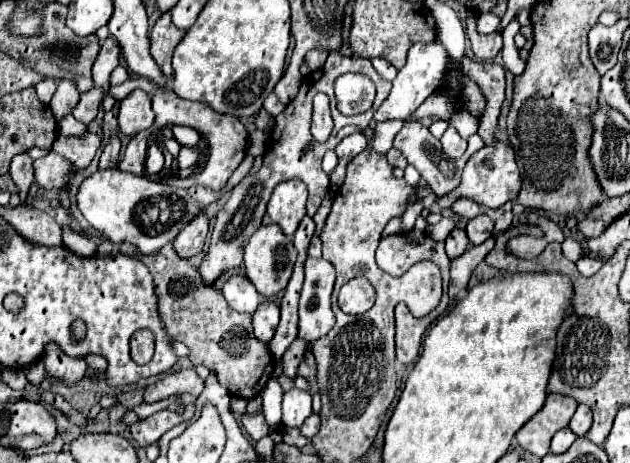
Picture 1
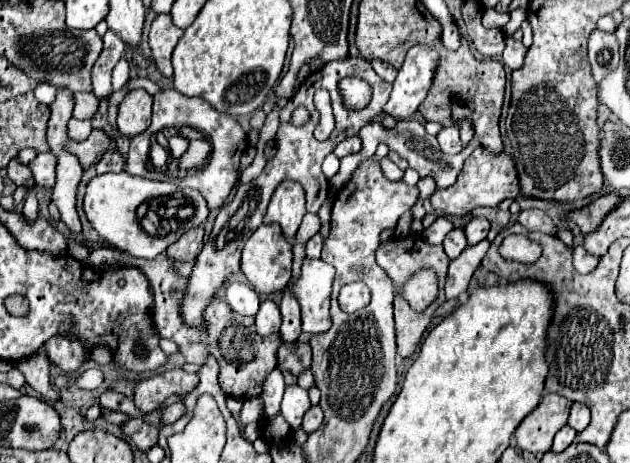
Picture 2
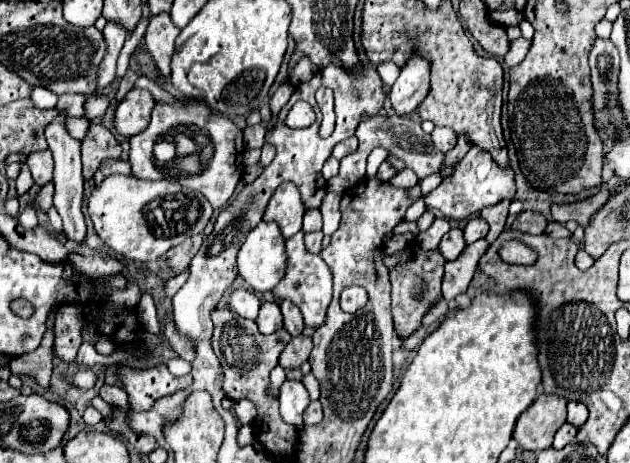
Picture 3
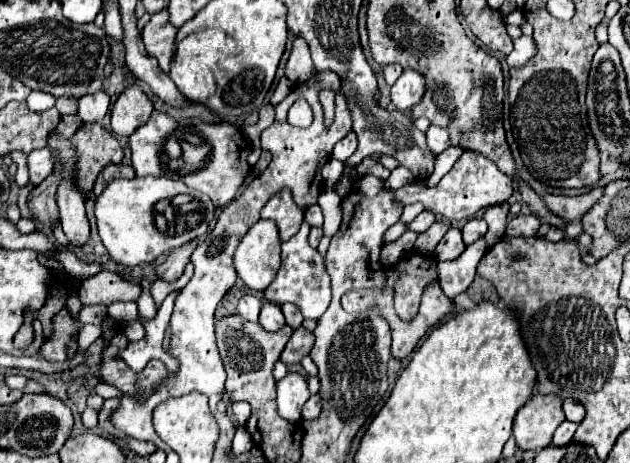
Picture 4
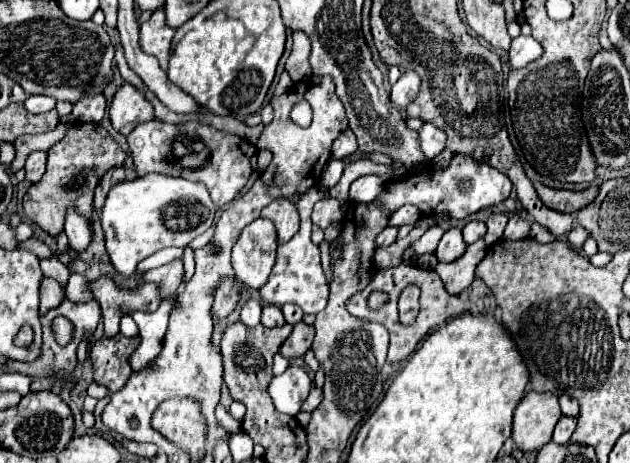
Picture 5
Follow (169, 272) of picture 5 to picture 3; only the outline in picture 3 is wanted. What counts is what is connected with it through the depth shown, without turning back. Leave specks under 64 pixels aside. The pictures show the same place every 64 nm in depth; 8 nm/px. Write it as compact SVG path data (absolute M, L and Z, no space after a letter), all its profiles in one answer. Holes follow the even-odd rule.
M192 236L188 240L184 240L184 244L178 244L176 248L170 248L166 252L166 264L174 274L180 274L188 268L192 256L198 252L202 244L202 236Z

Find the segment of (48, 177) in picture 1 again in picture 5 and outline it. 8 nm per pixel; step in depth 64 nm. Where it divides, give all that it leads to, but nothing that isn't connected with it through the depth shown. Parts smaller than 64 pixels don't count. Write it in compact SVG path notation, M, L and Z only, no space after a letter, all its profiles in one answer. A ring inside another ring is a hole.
M32 152L26 160L24 170L26 170L26 180L28 182L32 182L32 184L38 182L46 172L46 152Z

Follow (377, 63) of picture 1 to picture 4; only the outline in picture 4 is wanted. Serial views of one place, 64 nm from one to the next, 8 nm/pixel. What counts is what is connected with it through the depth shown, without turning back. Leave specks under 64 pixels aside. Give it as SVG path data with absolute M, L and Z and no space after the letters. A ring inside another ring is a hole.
M389 64L384 67L383 74L388 85L392 86L402 74L403 68L399 64Z

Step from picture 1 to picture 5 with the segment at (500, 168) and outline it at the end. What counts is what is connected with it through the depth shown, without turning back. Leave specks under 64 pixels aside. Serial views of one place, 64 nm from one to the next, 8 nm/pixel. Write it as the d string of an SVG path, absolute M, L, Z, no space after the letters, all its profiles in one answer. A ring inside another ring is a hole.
M456 154L446 168L434 170L434 176L430 174L412 176L412 186L398 188L398 182L388 182L380 192L380 196L376 198L376 202L384 212L394 212L404 204L412 204L420 210L422 216L436 216L440 212L448 212L452 218L462 220L470 214L476 214L482 208L492 208L504 202L510 196L510 190L512 182L502 172L490 168L488 164L476 164L470 156Z

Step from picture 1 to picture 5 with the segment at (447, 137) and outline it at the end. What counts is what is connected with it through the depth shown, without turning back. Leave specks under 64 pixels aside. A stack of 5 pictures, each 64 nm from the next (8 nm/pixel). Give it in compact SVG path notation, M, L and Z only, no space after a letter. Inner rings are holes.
M424 122L422 128L418 130L418 140L420 140L420 148L422 148L424 156L428 160L434 160L444 150L446 136L432 122Z

